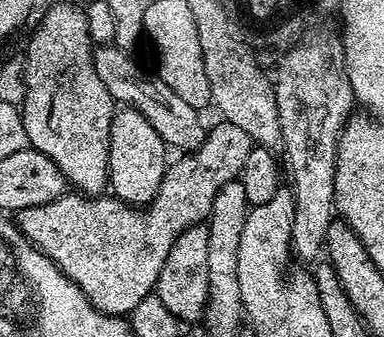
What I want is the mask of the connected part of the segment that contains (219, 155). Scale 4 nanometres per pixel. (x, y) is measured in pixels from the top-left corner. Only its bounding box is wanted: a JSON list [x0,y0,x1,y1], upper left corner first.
[16,121,251,317]

